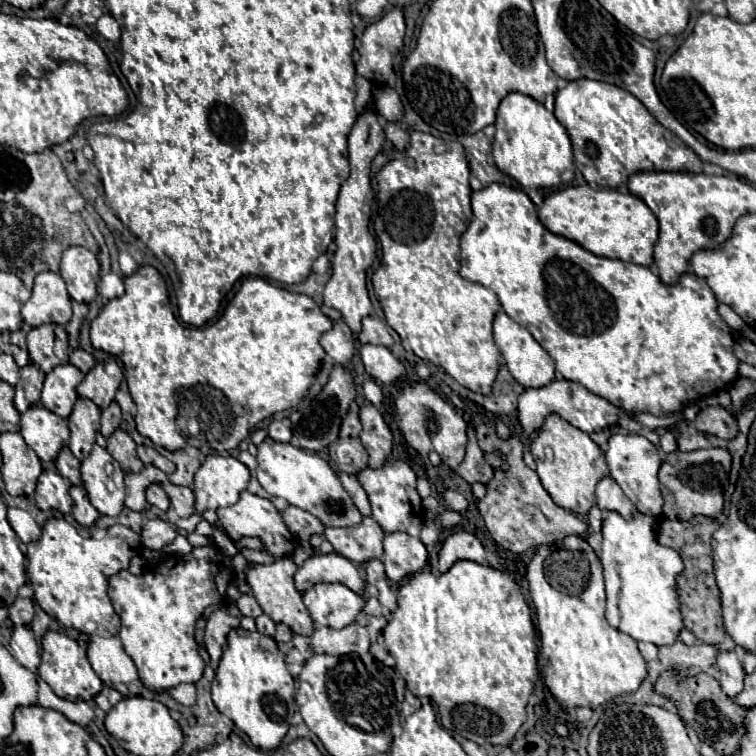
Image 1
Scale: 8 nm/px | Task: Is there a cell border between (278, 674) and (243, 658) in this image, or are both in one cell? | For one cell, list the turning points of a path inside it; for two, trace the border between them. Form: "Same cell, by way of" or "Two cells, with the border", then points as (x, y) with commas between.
Same cell, by way of (261, 662)

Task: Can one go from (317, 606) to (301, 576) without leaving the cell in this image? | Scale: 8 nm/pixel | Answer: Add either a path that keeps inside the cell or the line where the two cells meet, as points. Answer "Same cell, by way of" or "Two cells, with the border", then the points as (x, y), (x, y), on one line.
Two cells, with the border (302, 594), (319, 584), (319, 582), (336, 582), (342, 583), (342, 585), (346, 585), (354, 593), (366, 597)

